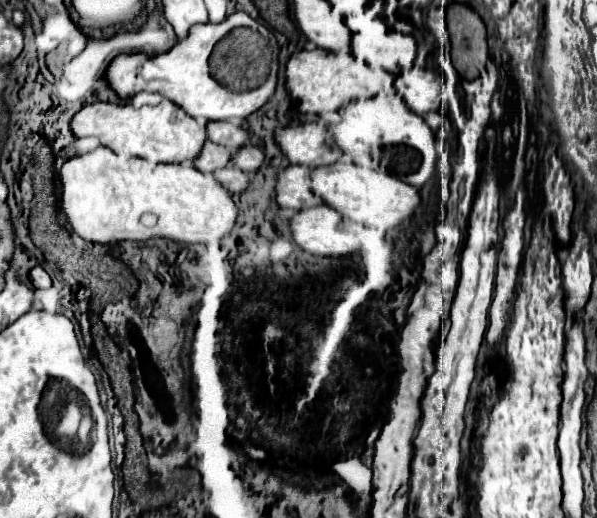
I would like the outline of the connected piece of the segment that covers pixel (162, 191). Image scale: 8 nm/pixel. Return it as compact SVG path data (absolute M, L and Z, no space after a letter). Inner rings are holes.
M98 147L66 161L60 181L62 217L74 235L94 243L152 237L210 243L224 239L238 221L238 207L230 191L190 163L144 163L142 157L118 157L112 149Z

